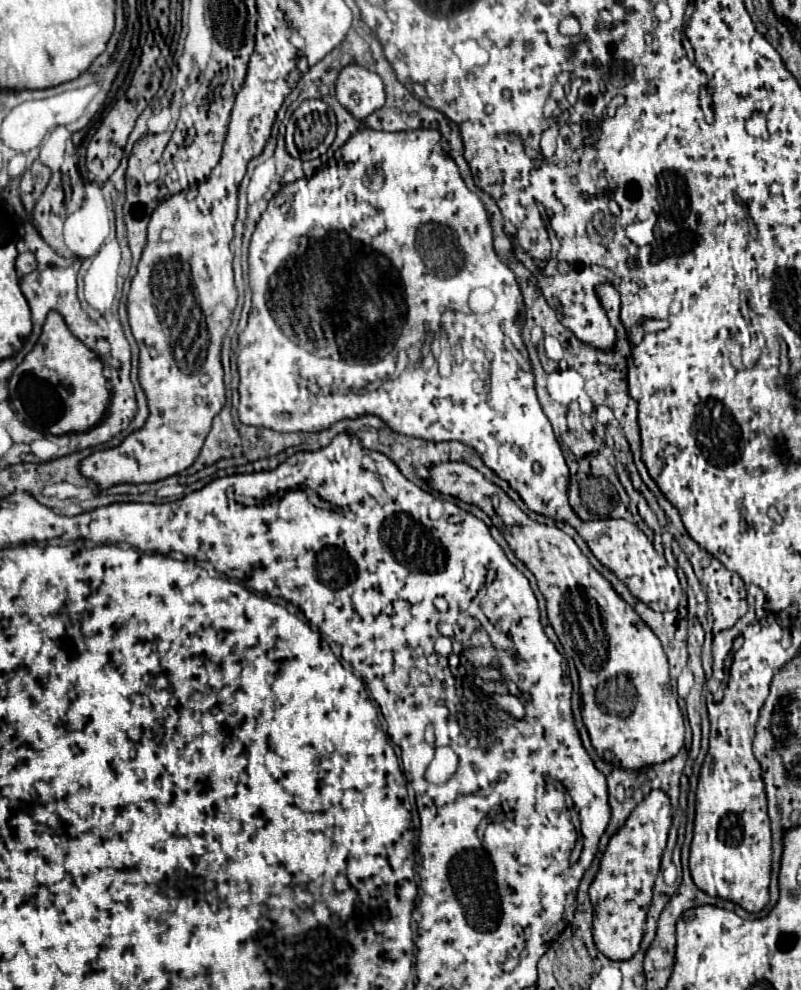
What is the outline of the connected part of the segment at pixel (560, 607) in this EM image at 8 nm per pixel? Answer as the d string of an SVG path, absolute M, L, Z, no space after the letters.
M441 463L431 469L431 487L437 489L441 495L457 497L465 503L477 505L485 511L493 525L503 533L509 547L513 549L515 557L527 565L527 569L535 575L539 591L547 601L547 615L549 621L563 643L565 653L575 661L581 679L581 715L583 723L589 731L591 745L599 755L611 751L619 761L619 767L625 771L639 771L643 767L651 767L663 763L679 753L683 747L683 713L677 705L677 697L671 693L669 685L669 663L667 655L661 647L661 641L655 633L647 627L647 623L635 613L631 605L627 605L609 585L609 581L591 567L589 559L581 553L577 543L557 529L555 525L541 525L529 519L515 501L495 483L485 479L477 469L467 463Z

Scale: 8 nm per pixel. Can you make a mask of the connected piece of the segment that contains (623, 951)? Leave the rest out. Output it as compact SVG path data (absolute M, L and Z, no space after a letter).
M651 791L629 815L625 825L611 837L601 869L589 887L589 897L595 909L593 939L597 949L613 959L631 959L645 933L645 919L653 897L653 883L659 873L661 855L667 845L667 835L673 823L673 809L665 791Z

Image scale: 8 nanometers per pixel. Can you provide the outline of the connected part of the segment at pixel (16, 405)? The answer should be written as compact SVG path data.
M49 311L37 345L9 377L9 403L25 425L45 435L89 431L103 419L109 405L103 363L67 329L57 311Z

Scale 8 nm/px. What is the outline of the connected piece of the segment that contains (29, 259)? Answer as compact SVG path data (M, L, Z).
M21 253L21 255L17 257L17 261L15 261L15 269L17 269L17 275L19 275L19 277L31 273L35 267L37 267L37 259L35 259L35 255L31 255L31 253Z

